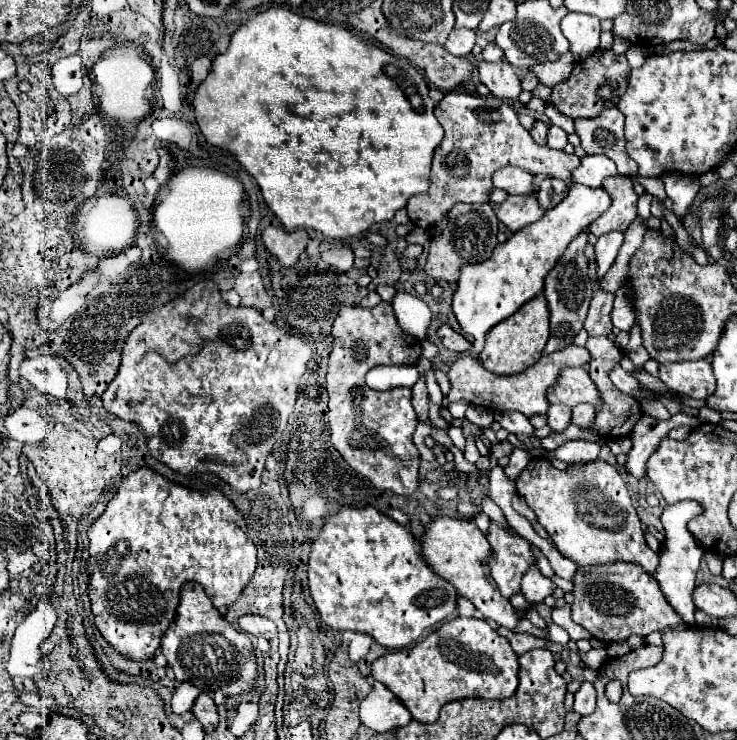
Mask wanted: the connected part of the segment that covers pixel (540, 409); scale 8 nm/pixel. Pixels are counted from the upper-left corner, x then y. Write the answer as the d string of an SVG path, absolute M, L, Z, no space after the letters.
M566 346L564 350L552 352L552 354L544 354L534 366L530 366L528 370L524 370L522 374L514 374L514 376L496 376L490 374L488 370L484 370L484 366L472 358L472 356L462 356L458 362L452 364L448 378L450 378L450 394L448 400L456 402L456 400L466 400L468 404L474 406L482 406L486 410L518 410L522 414L536 416L536 414L546 414L548 412L548 400L546 400L546 392L550 386L554 386L558 382L560 370L564 368L572 368L572 366L584 366L586 362L590 362L590 354L586 348L580 346Z

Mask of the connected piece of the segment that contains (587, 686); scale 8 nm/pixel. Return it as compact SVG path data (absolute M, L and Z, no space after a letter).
M582 682L580 690L574 694L574 710L582 716L588 716L594 712L596 706L596 690L590 682Z

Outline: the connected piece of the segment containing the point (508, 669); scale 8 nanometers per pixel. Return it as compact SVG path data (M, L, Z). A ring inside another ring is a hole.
M458 616L414 648L388 652L374 660L372 676L404 702L414 720L430 724L438 720L440 706L452 700L510 698L518 686L518 654L486 620Z

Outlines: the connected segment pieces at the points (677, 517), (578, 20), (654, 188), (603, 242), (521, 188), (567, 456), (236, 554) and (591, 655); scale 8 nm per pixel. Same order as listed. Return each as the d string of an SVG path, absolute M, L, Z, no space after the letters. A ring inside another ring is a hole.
M683 500L676 502L676 504L665 505L662 510L662 526L664 526L664 532L666 532L666 542L662 544L660 548L660 566L658 566L658 572L656 572L656 580L660 584L660 590L664 592L664 596L668 598L668 602L672 604L672 608L680 614L680 618L684 620L684 624L688 626L694 626L694 612L696 612L696 606L692 602L692 590L694 590L694 580L696 580L696 572L698 572L698 564L704 556L704 548L700 546L700 542L696 542L692 538L692 534L688 532L688 522L698 516L702 510L700 510L700 504L698 502L690 502L690 500Z
M568 12L562 20L564 36L570 42L570 52L576 60L584 60L600 44L600 20L580 12Z
M638 176L638 182L644 186L644 190L646 190L646 192L654 194L660 202L664 202L664 200L666 200L664 184L662 184L662 180L660 180L660 178L642 178L642 176Z
M608 232L608 234L600 236L598 242L594 244L594 252L596 252L594 260L596 260L596 266L598 266L596 282L600 278L604 278L606 270L612 268L612 262L616 260L616 254L618 254L618 250L622 246L622 240L624 240L622 232Z
M502 168L492 176L496 188L506 190L508 194L530 194L534 192L534 174L520 168Z
M568 440L562 446L554 450L544 450L544 458L548 460L564 460L564 462L592 462L598 458L600 446L594 442L584 442L584 440Z
M144 466L144 468L138 468L136 472L132 472L130 476L126 476L116 492L116 496L108 502L104 514L90 526L88 530L88 538L90 538L90 562L88 562L88 572L90 572L90 586L88 586L88 596L92 600L92 612L96 616L96 626L98 630L102 632L102 636L124 656L128 658L134 658L134 660L146 660L146 658L152 658L156 648L160 646L160 638L164 634L164 630L168 628L168 624L172 622L174 618L174 610L178 606L178 596L180 596L180 586L188 580L194 580L198 584L204 586L208 598L214 602L216 608L226 608L230 606L242 592L242 588L246 586L246 582L250 580L250 576L254 574L256 570L256 546L254 542L248 538L246 534L246 522L240 514L240 510L232 504L232 500L228 496L224 496L218 488L212 488L208 492L196 492L192 488L186 488L182 484L176 484L168 478L164 478L162 474L154 472L152 468Z
M592 648L588 654L580 654L582 656L582 662L588 666L588 668L592 668L592 670L598 670L602 664L604 664L604 660L606 660L606 650L604 648Z

